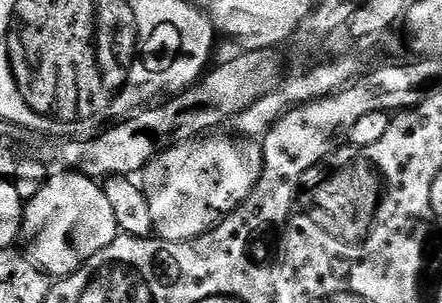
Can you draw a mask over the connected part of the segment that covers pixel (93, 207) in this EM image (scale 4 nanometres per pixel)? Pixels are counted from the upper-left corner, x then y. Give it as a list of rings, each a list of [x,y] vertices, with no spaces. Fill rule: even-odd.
[[[54,172],[39,191],[39,195],[27,202],[25,215],[21,218],[21,237],[29,244],[28,256],[38,269],[42,269],[53,279],[70,277],[75,271],[79,271],[79,267],[83,267],[83,263],[87,263],[87,259],[91,259],[91,255],[103,251],[107,243],[119,236],[115,214],[111,212],[111,206],[107,203],[104,188],[94,178],[85,177],[81,173],[60,172]]]

